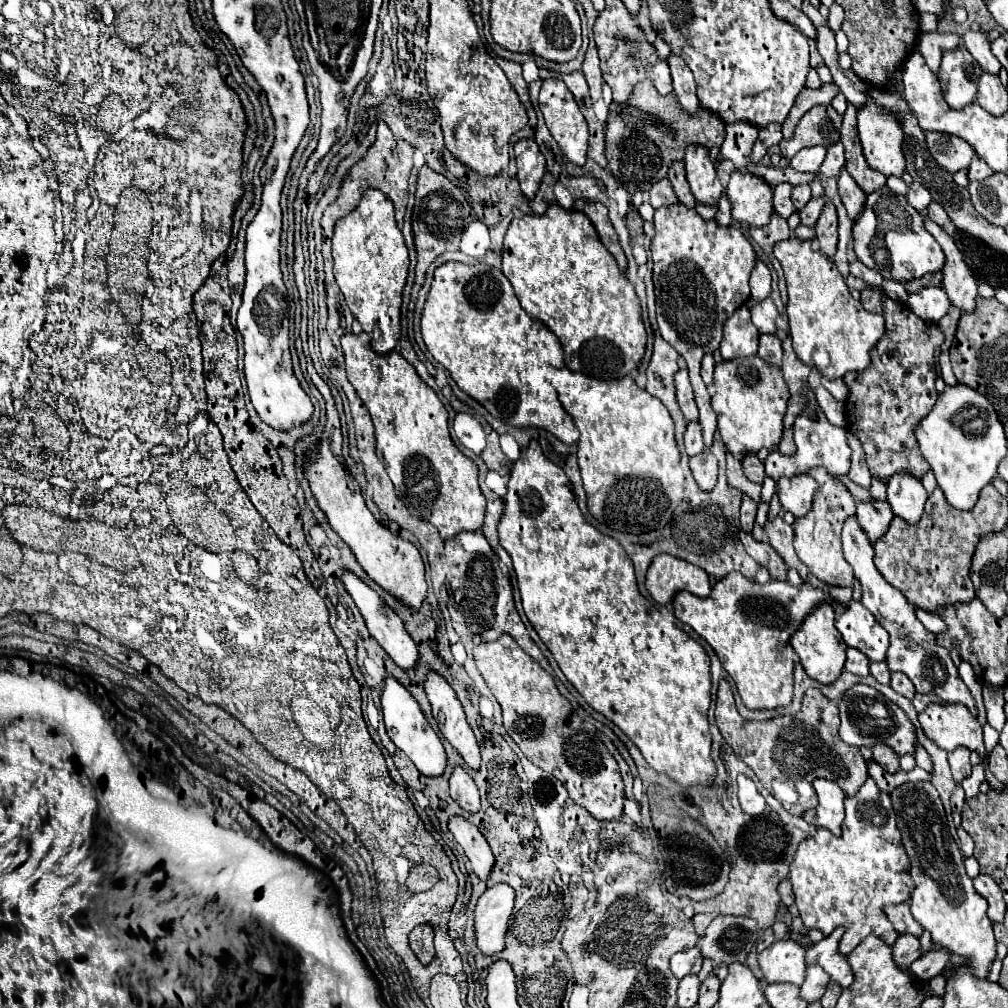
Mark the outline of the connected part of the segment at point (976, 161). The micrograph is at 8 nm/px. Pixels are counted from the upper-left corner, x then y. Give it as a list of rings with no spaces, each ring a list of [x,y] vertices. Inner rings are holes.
[[[975,155],[971,165],[969,165],[969,179],[971,181],[983,181],[983,179],[987,179],[991,175],[993,175],[993,169],[987,165],[987,161],[981,159],[979,155]]]

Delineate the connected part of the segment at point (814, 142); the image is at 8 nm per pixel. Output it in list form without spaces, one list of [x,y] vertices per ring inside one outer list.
[[[815,105],[801,117],[793,137],[779,143],[781,155],[791,159],[797,151],[805,147],[821,145],[828,148],[839,141],[839,129],[841,115],[831,105]]]

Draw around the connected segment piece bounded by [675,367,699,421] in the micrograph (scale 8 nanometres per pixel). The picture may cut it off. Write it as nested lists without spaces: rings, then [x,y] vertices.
[[[685,367],[677,371],[675,385],[677,385],[677,401],[679,401],[679,407],[685,415],[685,419],[687,421],[699,421],[699,411],[697,411],[697,405],[695,405],[695,399],[693,399],[693,389],[691,389],[689,375],[687,375]]]

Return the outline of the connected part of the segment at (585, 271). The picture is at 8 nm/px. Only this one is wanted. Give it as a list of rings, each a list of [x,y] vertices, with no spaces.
[[[553,203],[541,217],[523,215],[521,219],[513,219],[505,235],[501,255],[503,275],[511,281],[523,309],[533,319],[543,321],[559,337],[565,353],[565,365],[571,371],[611,381],[629,375],[641,365],[647,333],[641,321],[639,297],[625,273],[613,261],[613,255],[601,245],[591,221],[581,211],[565,211]]]

